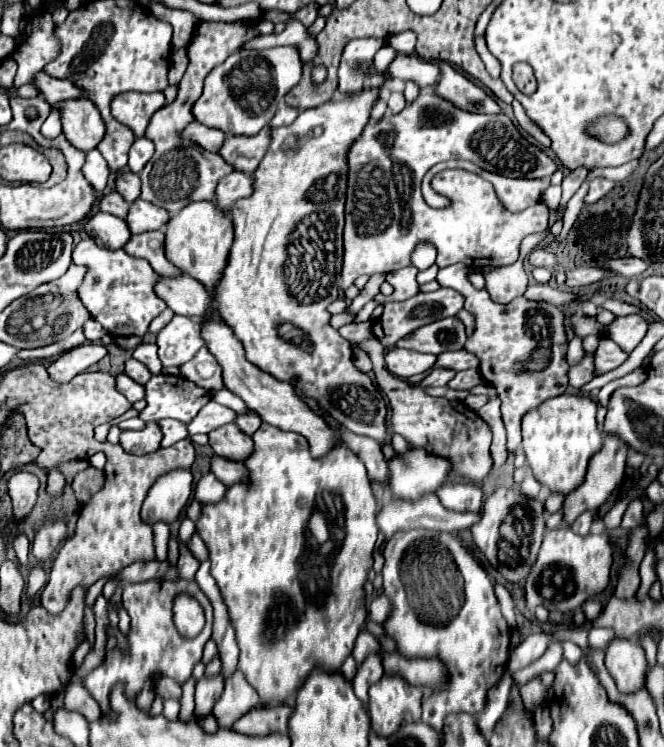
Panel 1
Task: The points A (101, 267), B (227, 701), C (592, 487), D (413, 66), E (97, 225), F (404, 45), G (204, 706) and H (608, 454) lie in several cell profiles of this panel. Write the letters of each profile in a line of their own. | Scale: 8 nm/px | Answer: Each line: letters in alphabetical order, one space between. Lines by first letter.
A
B
C H
D
E
F
G

